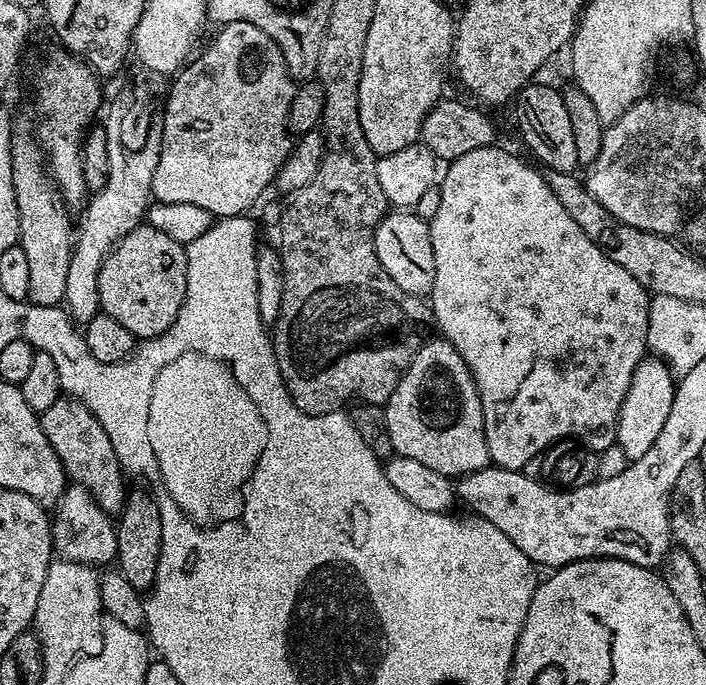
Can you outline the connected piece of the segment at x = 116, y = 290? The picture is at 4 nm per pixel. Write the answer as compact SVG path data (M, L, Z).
M141 224L123 236L100 267L98 290L101 311L117 319L137 339L161 336L181 309L187 277L187 247L167 237L162 230Z

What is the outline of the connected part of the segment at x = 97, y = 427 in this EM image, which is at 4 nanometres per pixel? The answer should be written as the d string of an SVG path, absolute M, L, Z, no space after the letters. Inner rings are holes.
M67 394L61 395L49 409L39 413L39 417L46 438L63 464L65 477L91 493L104 512L119 513L126 495L125 473L106 430L102 430L102 422L90 414L81 400L74 400Z

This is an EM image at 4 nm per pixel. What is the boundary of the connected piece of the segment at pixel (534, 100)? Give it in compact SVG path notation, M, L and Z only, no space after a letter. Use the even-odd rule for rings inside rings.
M529 82L520 89L516 104L516 124L524 144L541 160L545 169L554 172L577 171L578 149L574 146L574 134L566 111L561 89L551 88L548 84ZM520 100L520 101L519 101Z

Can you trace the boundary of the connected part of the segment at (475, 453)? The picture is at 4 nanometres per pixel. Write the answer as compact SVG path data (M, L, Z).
M435 339L421 343L410 366L400 375L394 394L382 406L384 421L395 455L415 458L438 474L459 478L490 464L482 402L462 356L449 340Z

